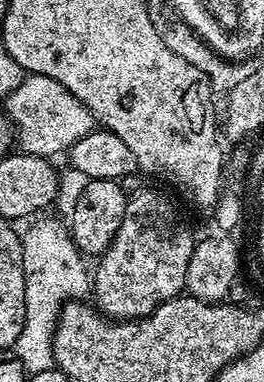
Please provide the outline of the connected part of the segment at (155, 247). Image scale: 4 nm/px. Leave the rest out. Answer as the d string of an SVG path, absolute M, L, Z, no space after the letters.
M143 188L128 200L125 219L121 219L113 243L98 258L99 266L93 269L94 304L100 313L116 321L138 321L161 307L161 303L180 296L197 244L197 238L187 230L178 211L151 189Z

